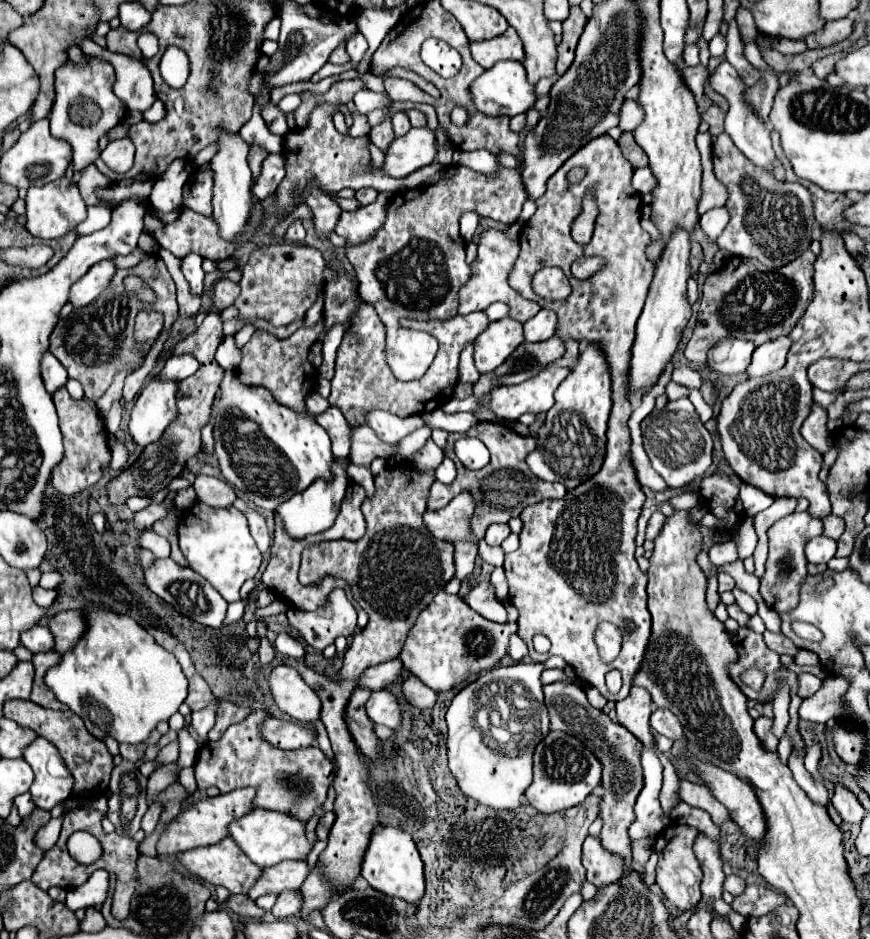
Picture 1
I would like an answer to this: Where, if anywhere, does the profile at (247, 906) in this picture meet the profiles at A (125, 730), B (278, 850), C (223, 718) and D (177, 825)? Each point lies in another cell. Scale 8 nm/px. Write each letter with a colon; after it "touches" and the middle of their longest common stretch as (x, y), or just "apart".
A: apart
B: apart
C: apart
D: apart

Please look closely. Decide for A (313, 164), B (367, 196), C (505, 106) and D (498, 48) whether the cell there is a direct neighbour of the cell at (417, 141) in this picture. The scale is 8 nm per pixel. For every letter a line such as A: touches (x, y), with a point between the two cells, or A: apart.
A: touches (407, 175)
B: apart
C: apart
D: apart

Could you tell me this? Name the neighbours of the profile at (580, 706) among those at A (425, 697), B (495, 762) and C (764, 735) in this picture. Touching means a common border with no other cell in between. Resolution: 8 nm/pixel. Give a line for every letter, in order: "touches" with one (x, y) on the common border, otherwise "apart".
A: apart
B: touches (546, 708)
C: apart

